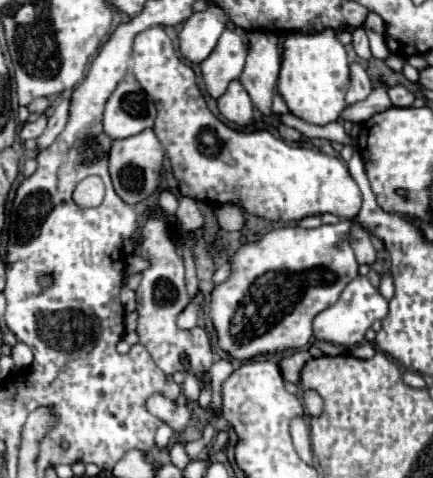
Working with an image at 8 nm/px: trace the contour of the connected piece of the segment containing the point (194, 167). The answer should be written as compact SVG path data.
M152 26L134 38L132 60L134 78L140 82L142 90L146 90L146 94L150 94L150 98L154 98L156 102L158 118L154 124L154 134L158 134L158 140L166 150L172 174L178 182L178 192L182 196L200 202L208 200L212 206L232 202L236 206L242 206L248 214L272 222L298 222L306 216L324 212L336 214L340 218L354 218L360 212L362 194L342 160L330 158L312 148L290 146L268 130L240 132L218 120L206 106L206 100L196 82L196 72L186 62L180 62L168 34L160 26Z

